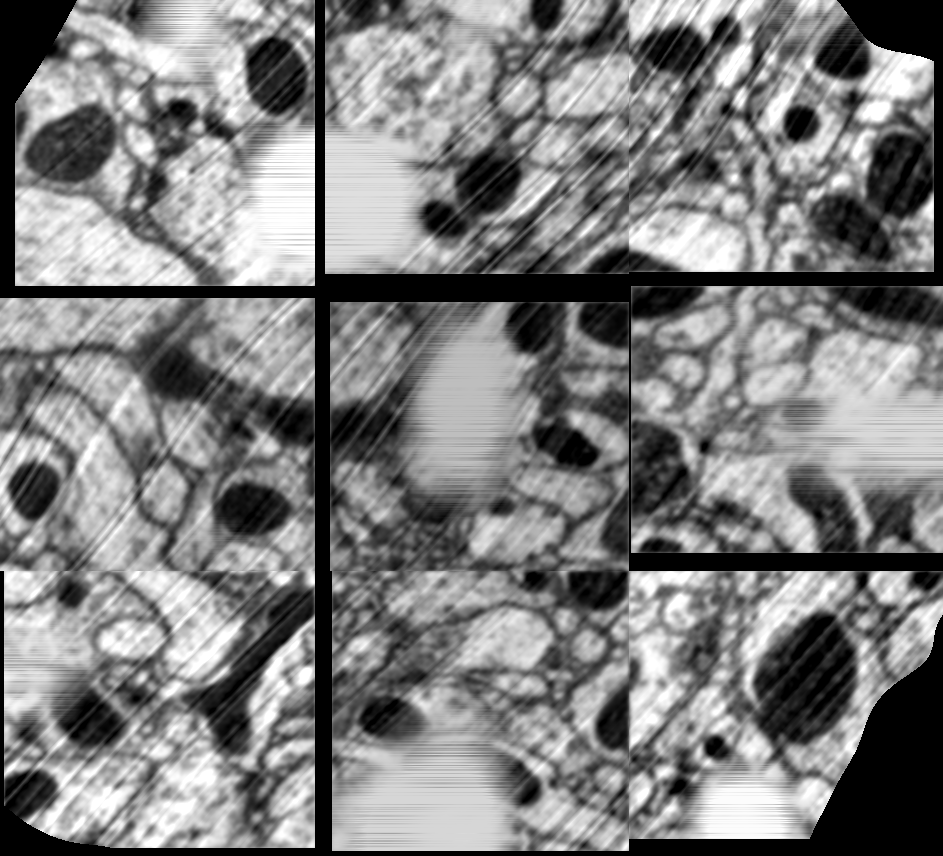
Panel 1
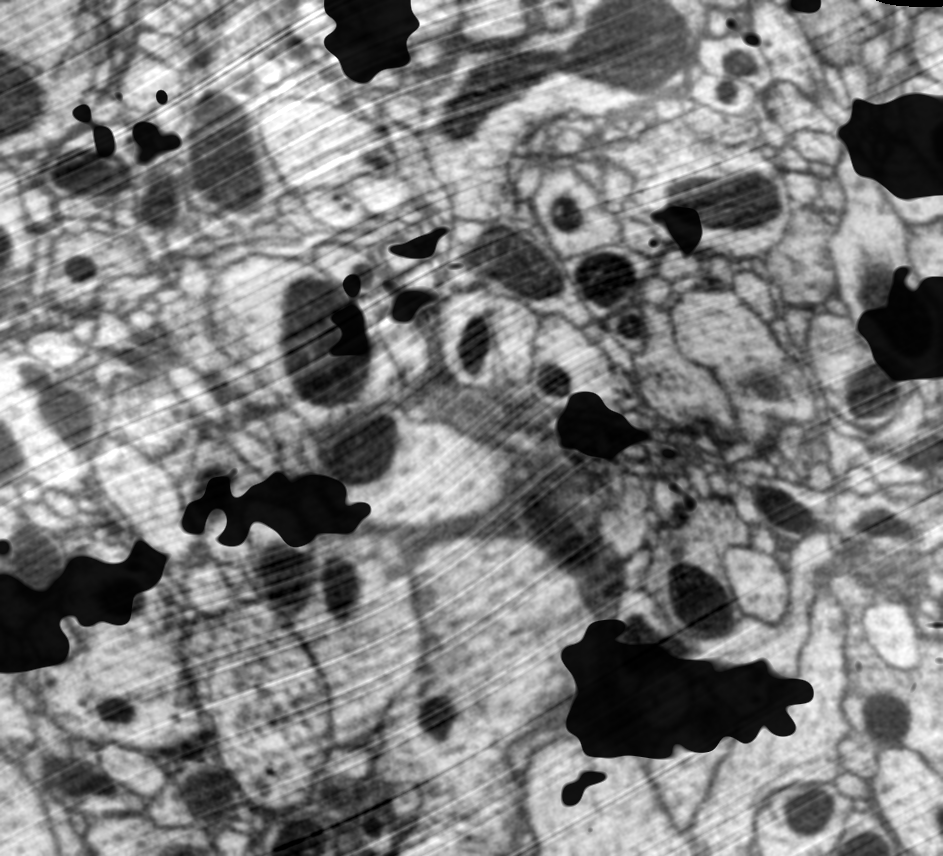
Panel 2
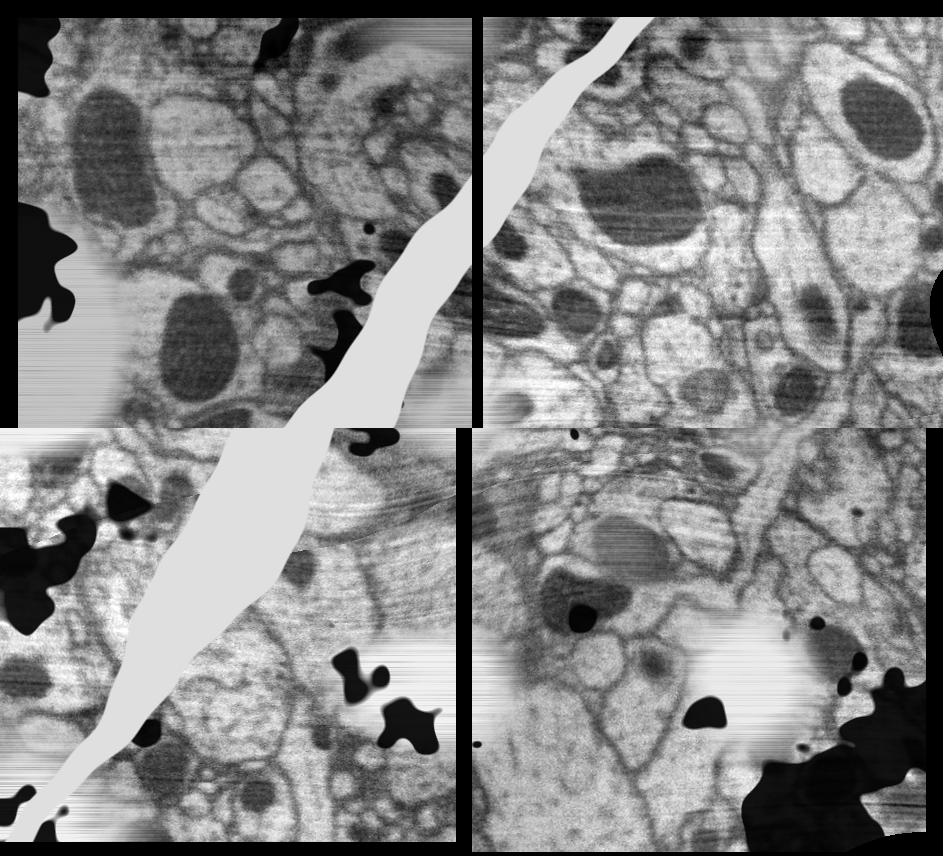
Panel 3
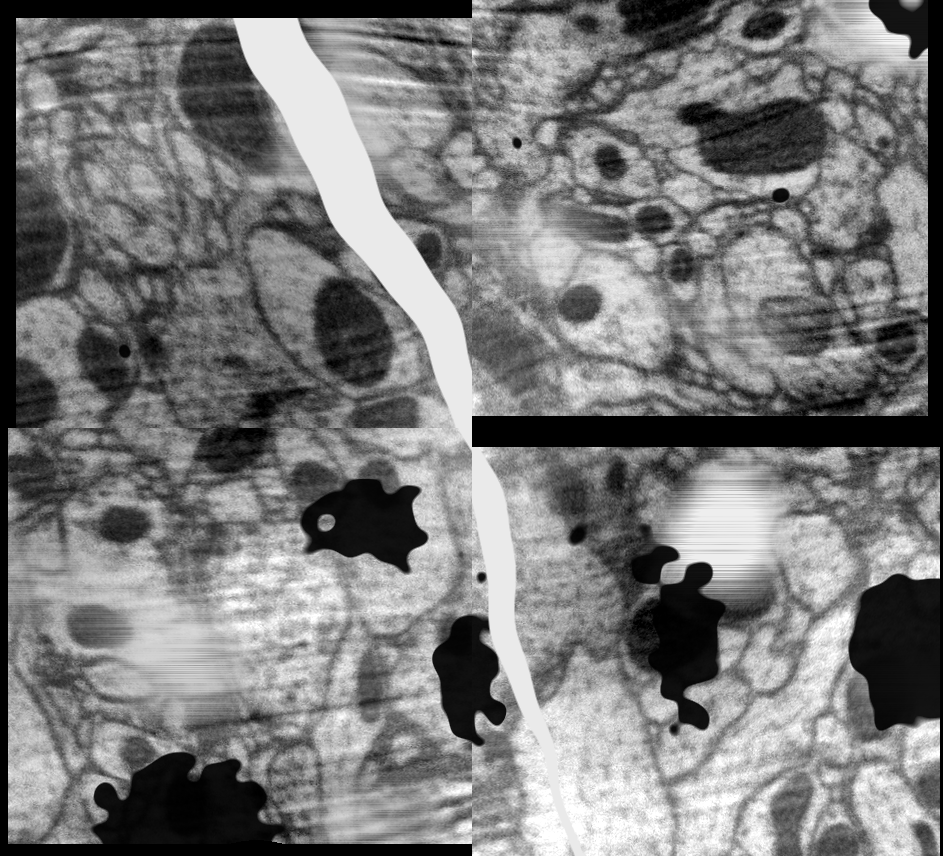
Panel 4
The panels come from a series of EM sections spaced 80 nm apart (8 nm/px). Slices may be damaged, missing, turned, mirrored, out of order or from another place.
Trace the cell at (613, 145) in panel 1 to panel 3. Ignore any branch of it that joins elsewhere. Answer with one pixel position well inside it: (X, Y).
(83, 494)

